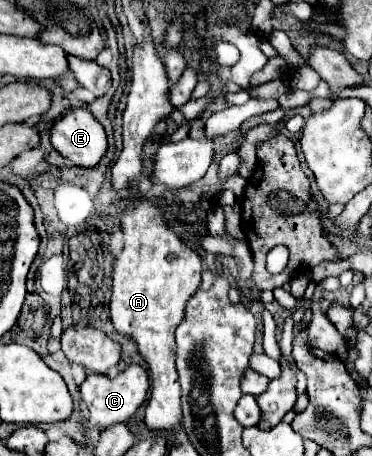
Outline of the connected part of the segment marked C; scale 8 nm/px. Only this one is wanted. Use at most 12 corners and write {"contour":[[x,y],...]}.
{"contour":[[148,372],[88,374],[80,396],[86,430],[126,422],[144,404]]}

